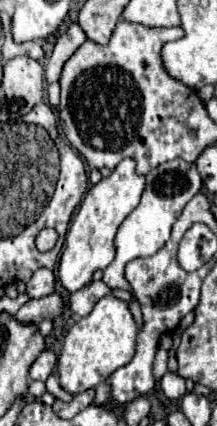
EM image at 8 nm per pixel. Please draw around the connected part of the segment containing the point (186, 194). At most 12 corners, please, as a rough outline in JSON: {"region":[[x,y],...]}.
{"region":[[181,158],[147,174],[139,206],[115,236],[109,288],[127,288],[125,264],[163,248],[199,190]]}

